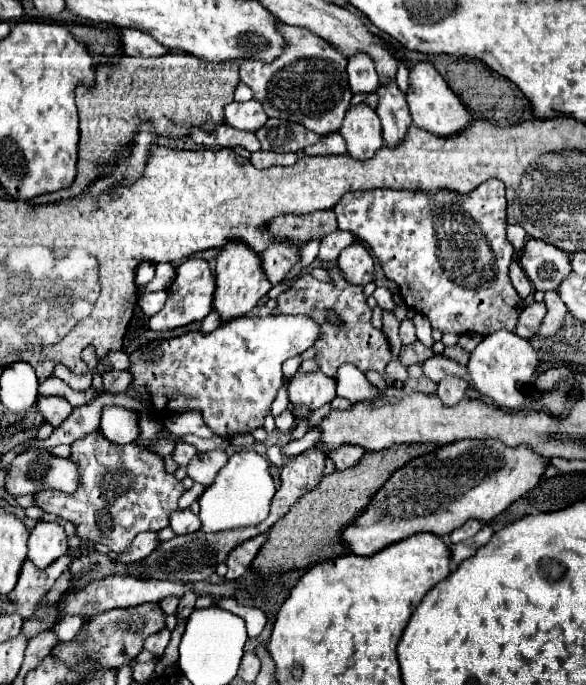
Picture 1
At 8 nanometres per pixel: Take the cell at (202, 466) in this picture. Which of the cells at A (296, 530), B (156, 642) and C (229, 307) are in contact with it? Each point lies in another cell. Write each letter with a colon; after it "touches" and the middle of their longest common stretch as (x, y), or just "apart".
A: apart
B: apart
C: apart

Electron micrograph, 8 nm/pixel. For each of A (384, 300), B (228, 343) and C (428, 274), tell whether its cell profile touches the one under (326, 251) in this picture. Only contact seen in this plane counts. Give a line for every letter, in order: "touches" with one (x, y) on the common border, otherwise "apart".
A: apart
B: apart
C: touches (348, 231)

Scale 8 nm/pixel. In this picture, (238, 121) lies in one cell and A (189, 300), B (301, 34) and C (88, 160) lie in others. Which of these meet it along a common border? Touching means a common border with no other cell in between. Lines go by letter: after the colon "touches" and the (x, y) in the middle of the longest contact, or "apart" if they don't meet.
A: apart
B: touches (262, 106)
C: touches (224, 108)

